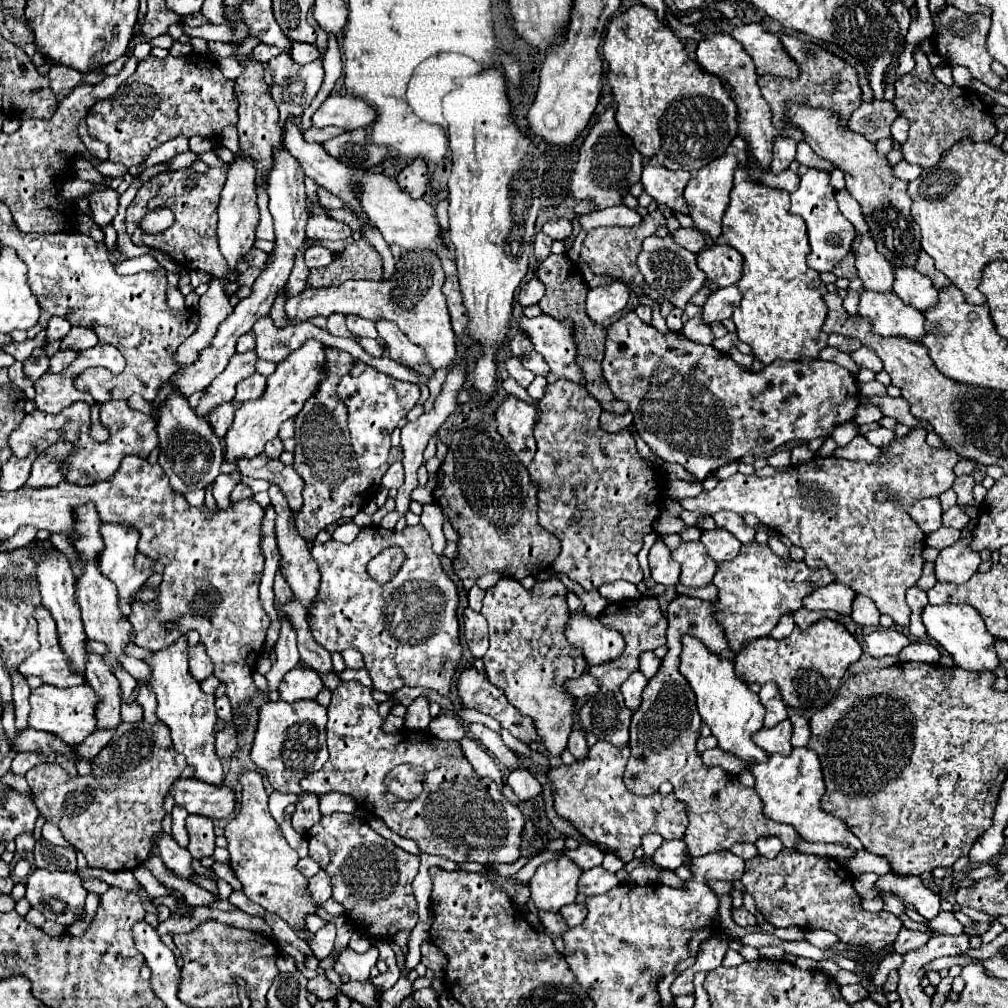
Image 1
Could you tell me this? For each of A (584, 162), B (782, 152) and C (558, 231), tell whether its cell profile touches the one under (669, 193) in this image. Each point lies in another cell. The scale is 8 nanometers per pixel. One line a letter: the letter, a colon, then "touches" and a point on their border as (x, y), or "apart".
A: touches (641, 172)
B: apart
C: apart

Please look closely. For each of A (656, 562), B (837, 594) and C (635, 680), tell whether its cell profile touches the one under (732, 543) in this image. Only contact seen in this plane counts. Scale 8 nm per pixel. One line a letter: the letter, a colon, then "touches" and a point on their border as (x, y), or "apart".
A: apart
B: apart
C: apart

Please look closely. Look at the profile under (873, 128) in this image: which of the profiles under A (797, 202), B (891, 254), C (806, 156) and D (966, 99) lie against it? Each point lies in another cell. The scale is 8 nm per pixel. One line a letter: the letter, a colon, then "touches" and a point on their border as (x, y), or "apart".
A: apart
B: touches (862, 135)
C: apart
D: touches (896, 108)

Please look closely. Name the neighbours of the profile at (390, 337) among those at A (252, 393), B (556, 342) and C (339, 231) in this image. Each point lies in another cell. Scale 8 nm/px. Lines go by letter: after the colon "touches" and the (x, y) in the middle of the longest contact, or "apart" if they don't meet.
A: apart
B: apart
C: apart

